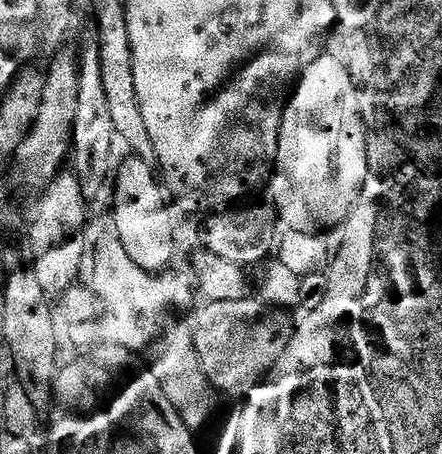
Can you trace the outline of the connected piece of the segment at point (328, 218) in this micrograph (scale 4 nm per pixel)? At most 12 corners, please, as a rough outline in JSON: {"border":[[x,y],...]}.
{"border":[[317,57],[281,117],[271,202],[340,227],[369,175],[361,91]]}

